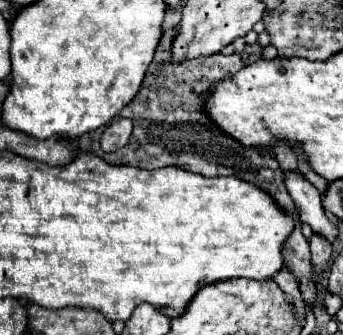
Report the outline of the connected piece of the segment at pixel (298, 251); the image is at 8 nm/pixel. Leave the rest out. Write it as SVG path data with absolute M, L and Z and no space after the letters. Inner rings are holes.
M174 27L162 35L162 39L156 47L156 53L154 53L156 59L150 63L138 95L120 111L120 117L130 117L134 121L134 131L132 131L128 145L124 145L116 153L104 153L98 145L98 131L94 131L90 135L78 137L78 149L96 153L98 157L102 157L114 165L134 165L134 167L142 167L142 169L158 169L164 165L174 165L174 167L182 167L186 171L200 173L204 177L234 175L242 181L248 181L248 183L260 187L276 201L276 205L284 213L290 213L294 219L294 231L290 233L290 237L286 239L284 249L282 249L284 267L290 269L300 279L302 299L312 305L316 287L314 287L314 281L310 275L310 247L308 247L308 239L300 231L302 223L298 219L294 201L290 199L290 195L284 187L282 169L276 163L274 165L270 163L274 159L274 155L270 155L268 151L262 151L260 147L242 147L242 143L238 143L230 135L222 133L220 127L216 127L208 119L208 113L204 109L206 97L210 95L212 87L218 81L222 81L224 77L238 73L244 67L244 61L238 53L234 53L234 55L218 53L218 55L210 55L210 57L190 59L180 65L172 65L170 49L172 49L172 39L176 35L176 29L178 27ZM158 61L166 61L166 67L158 69Z

